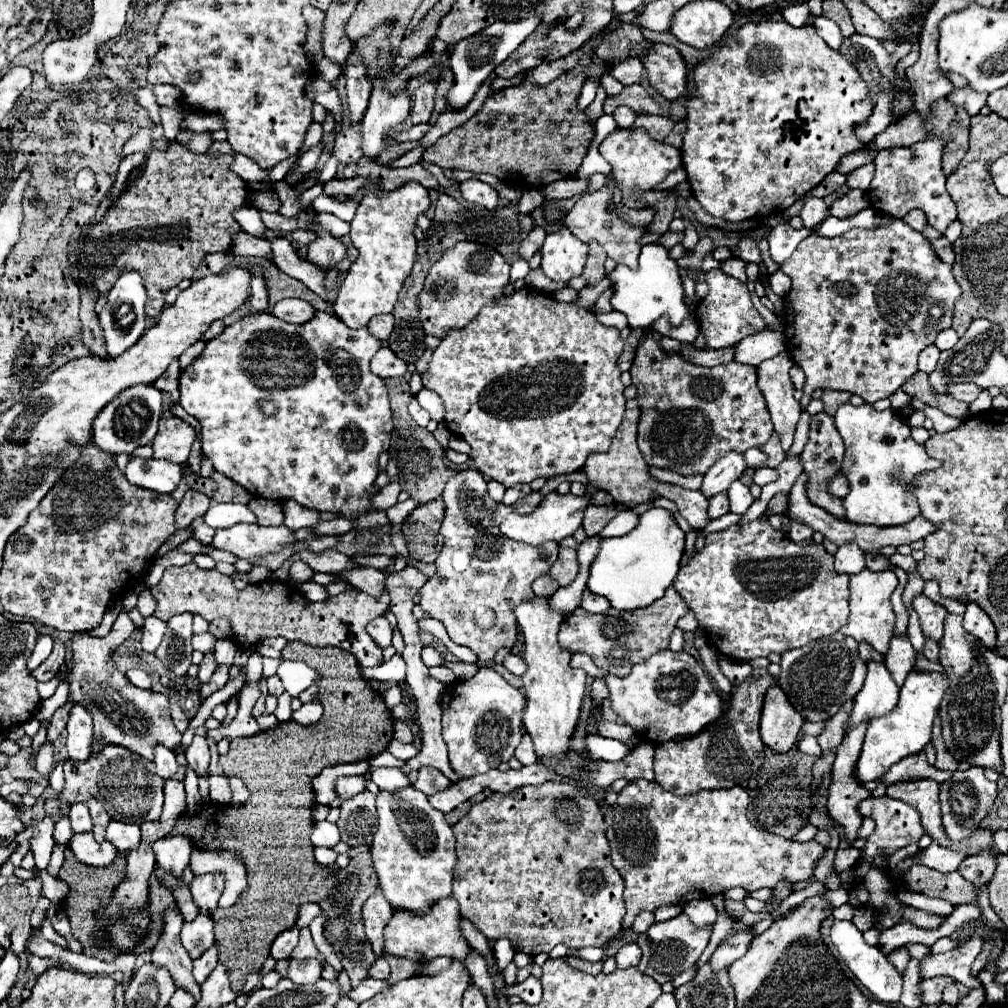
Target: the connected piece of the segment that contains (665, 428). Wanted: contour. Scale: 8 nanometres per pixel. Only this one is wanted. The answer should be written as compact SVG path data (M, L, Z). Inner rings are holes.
M652 330L646 340L638 346L634 364L630 368L632 382L638 388L640 404L640 426L638 426L638 448L648 466L666 468L682 476L706 474L706 470L722 456L726 450L746 452L748 448L760 448L772 436L772 422L764 402L764 396L756 384L756 368L746 364L722 364L714 368L690 366L678 358L678 354L668 354L660 346L660 334Z

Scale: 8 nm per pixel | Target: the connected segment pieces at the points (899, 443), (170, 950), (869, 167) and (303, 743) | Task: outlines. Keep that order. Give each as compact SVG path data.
M842 404L842 406L838 406L838 410L834 414L834 426L846 444L846 456L844 456L844 462L840 466L840 474L844 474L848 478L848 484L850 484L850 494L842 500L844 508L846 508L846 518L854 524L900 526L900 524L910 522L914 516L918 516L920 506L918 506L916 498L908 492L908 486L912 484L912 480L918 474L936 470L938 466L942 466L942 462L930 458L926 454L924 446L918 444L910 436L910 426L906 424L906 420L892 408L878 412L870 404L862 404L862 406Z
M168 908L164 914L164 928L158 944L152 948L152 962L166 966L174 978L176 988L184 988L192 994L194 1004L200 1002L200 986L192 976L192 958L182 946L178 934L184 924L184 916L178 908Z
M870 162L870 164L864 164L864 166L850 172L848 184L850 184L850 188L864 188L866 190L870 186L872 178L874 178L874 164Z
M288 642L282 650L282 660L306 662L310 668L314 668L320 674L316 686L318 686L318 700L324 706L324 716L320 718L320 722L312 726L282 722L274 730L266 730L262 734L256 734L254 738L236 738L230 744L230 752L226 756L220 756L220 764L226 776L236 776L248 786L250 790L248 802L242 808L216 806L216 804L202 806L192 820L186 820L186 816L182 816L176 828L170 832L170 834L190 836L190 840L196 844L198 850L232 850L244 858L248 870L248 884L250 884L248 892L242 894L242 898L232 908L218 908L212 912L216 942L220 948L220 962L228 968L232 990L236 994L242 992L242 986L250 972L260 972L264 960L270 954L270 946L274 938L280 932L290 930L294 926L298 908L306 902L324 900L338 882L338 878L328 878L326 866L314 860L314 846L310 842L310 832L314 826L312 822L314 792L310 780L318 776L326 766L368 760L384 752L394 734L394 724L392 724L394 718L386 708L382 694L366 684L356 658L348 650L332 648L332 646L312 648L304 642Z

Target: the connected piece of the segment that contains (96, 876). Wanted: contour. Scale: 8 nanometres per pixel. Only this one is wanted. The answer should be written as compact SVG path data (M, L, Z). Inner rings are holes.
M66 848L66 858L64 858L64 864L58 872L58 878L64 880L68 884L68 896L64 898L64 902L60 902L60 908L66 912L68 920L70 920L70 926L72 926L72 932L74 932L74 938L84 946L88 948L94 940L94 928L96 928L96 920L94 920L94 914L106 904L110 902L116 886L122 882L122 878L126 876L126 854L118 854L114 858L114 862L110 866L104 866L104 868L94 868L94 866L86 866L82 862L78 862L72 854L70 854L70 848Z

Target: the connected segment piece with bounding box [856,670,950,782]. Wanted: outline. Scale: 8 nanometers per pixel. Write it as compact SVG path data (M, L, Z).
M912 670L900 688L900 700L898 706L880 718L870 720L868 732L864 738L864 748L860 754L860 760L856 764L856 774L860 782L878 780L882 774L890 770L892 764L906 758L908 754L916 754L924 750L924 746L932 738L932 722L938 712L942 694L950 686L950 678L944 672L918 672Z

